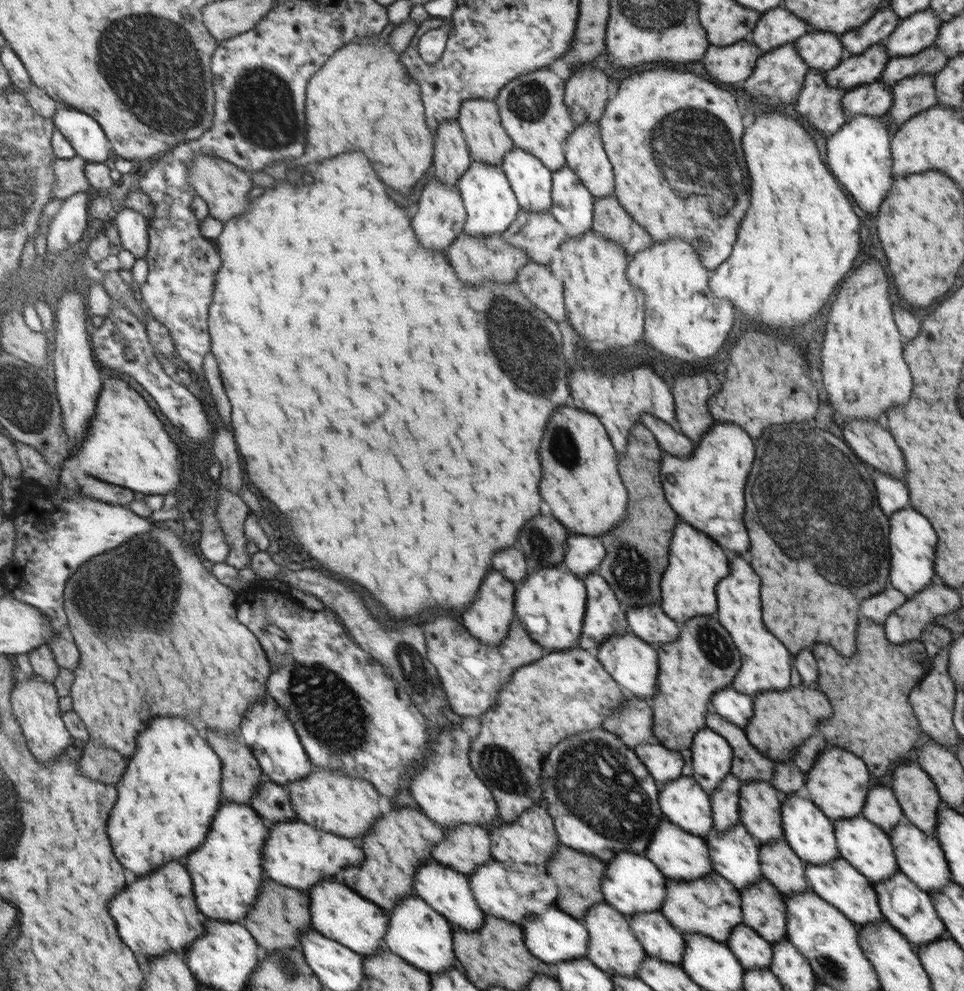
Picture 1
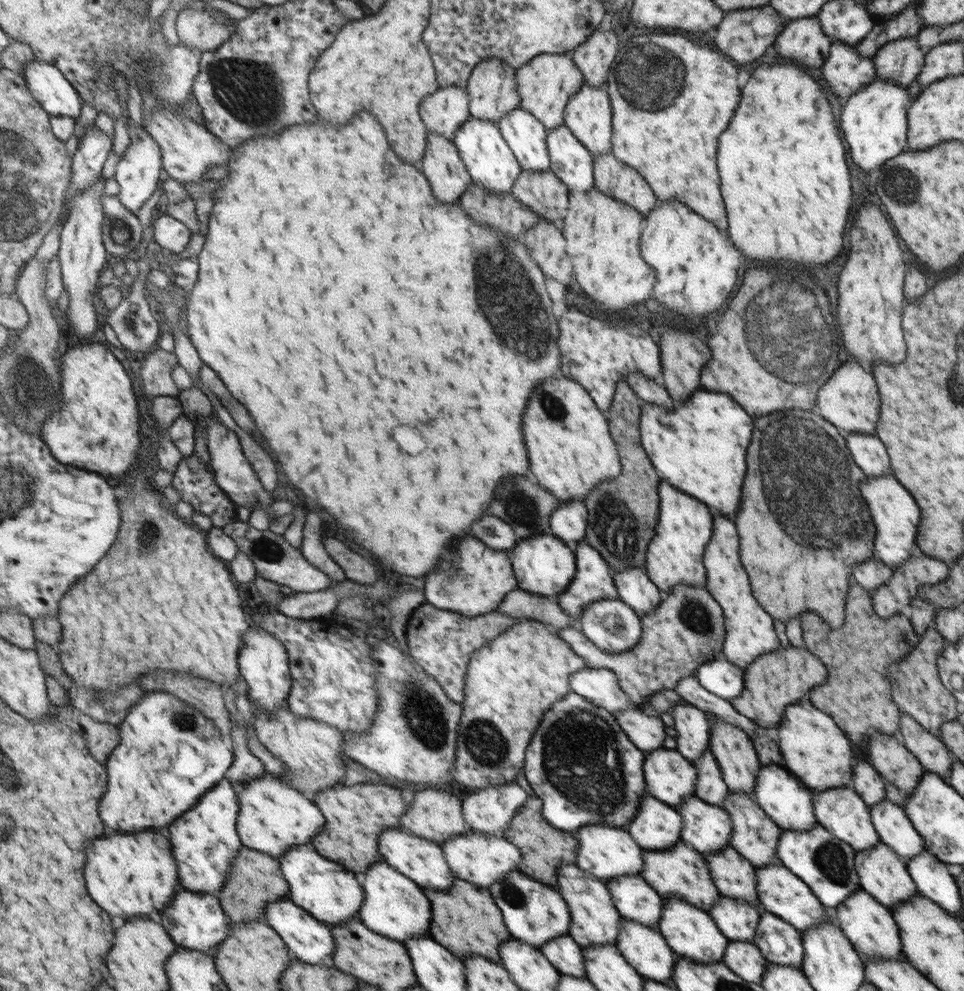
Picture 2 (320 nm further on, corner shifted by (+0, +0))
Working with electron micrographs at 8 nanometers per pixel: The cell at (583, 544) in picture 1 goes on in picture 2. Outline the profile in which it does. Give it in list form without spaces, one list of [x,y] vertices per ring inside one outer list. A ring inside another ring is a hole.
[[[583,501],[559,502],[553,516],[549,516],[550,533],[574,552],[577,544],[584,540],[587,518]]]

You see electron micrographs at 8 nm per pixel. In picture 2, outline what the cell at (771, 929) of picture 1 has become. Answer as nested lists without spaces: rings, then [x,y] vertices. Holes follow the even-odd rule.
[[[724,846],[720,851],[704,855],[704,861],[721,896],[749,901],[764,912],[756,897],[755,866],[736,849]]]

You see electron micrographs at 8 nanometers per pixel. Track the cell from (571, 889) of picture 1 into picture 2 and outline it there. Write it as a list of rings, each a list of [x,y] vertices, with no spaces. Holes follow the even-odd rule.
[[[528,791],[528,800],[515,812],[511,818],[511,823],[504,830],[505,840],[512,842],[520,851],[520,861],[518,862],[520,870],[528,877],[537,882],[555,887],[556,868],[560,864],[575,864],[576,846],[575,837],[561,829],[553,828],[543,816],[543,801]]]

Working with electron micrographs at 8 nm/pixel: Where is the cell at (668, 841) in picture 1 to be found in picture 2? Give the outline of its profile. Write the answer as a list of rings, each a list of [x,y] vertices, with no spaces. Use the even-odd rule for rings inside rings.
[[[643,793],[627,831],[643,850],[664,851],[680,840],[681,815],[676,808]]]

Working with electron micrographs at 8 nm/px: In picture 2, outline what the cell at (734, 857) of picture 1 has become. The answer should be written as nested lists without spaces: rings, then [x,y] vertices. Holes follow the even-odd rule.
[[[695,794],[683,799],[675,808],[681,815],[680,840],[703,855],[729,845],[729,815],[715,805],[699,800]]]

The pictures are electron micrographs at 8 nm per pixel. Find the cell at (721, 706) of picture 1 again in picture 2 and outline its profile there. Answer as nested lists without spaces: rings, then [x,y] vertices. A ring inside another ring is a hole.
[[[721,656],[696,668],[697,682],[710,693],[728,701],[743,690],[741,670]]]

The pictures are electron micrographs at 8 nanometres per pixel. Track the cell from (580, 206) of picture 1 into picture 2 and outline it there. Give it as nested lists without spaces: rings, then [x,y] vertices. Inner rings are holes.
[[[565,126],[549,129],[548,134],[548,153],[553,156],[553,168],[551,172],[558,179],[561,179],[569,190],[572,191],[588,191],[594,186],[594,160],[590,152],[580,143],[580,140]]]

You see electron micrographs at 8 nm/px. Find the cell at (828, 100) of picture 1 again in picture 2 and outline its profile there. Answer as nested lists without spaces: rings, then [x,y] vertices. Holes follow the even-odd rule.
[[[830,42],[827,58],[820,66],[821,74],[837,98],[842,100],[859,92],[875,78],[876,66],[870,58],[859,56],[856,46]]]

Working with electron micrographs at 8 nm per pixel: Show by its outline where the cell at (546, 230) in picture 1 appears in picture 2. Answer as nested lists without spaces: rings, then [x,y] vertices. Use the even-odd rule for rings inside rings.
[[[521,170],[512,184],[511,193],[539,218],[547,219],[555,225],[560,225],[570,201],[568,188],[551,171]]]

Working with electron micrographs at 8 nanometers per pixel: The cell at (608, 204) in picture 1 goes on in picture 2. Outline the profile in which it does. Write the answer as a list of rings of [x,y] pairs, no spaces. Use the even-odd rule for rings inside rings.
[[[611,152],[595,156],[594,177],[594,186],[599,192],[623,200],[643,218],[656,205],[657,198],[647,186],[648,182],[635,169],[619,162]]]

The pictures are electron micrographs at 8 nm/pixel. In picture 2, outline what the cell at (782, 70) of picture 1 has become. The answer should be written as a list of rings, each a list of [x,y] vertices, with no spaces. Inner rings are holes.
[[[816,15],[787,22],[773,42],[775,52],[799,67],[819,68],[830,47],[829,38],[819,26]]]

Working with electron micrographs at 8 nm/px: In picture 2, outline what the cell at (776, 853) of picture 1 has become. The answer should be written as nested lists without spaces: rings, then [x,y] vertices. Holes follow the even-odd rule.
[[[729,791],[720,807],[729,815],[731,834],[728,844],[731,848],[736,849],[755,867],[780,864],[776,857],[777,841],[781,834],[780,828],[763,812],[762,808],[759,808],[753,797],[745,793]]]

